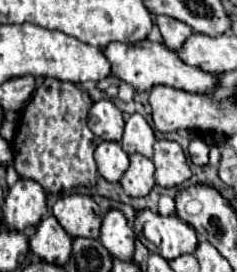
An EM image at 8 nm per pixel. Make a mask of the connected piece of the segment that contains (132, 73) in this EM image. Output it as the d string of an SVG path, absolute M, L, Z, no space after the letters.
M148 38L142 42L110 42L104 48L100 48L102 54L106 54L106 58L110 58L110 66L114 66L114 78L128 82L136 88L136 92L148 92L150 88L164 84L164 86L172 86L172 88L180 88L186 92L212 92L216 86L216 78L214 74L208 74L204 70L198 70L194 66L186 66L176 52L168 50L164 44L160 42L150 42Z

